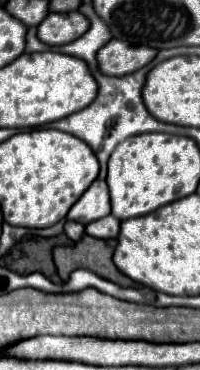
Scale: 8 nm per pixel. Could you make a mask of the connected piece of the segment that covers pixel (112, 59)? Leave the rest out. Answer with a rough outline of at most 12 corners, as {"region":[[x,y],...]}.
{"region":[[111,39],[97,53],[105,75],[129,75],[155,59],[153,47]]}

